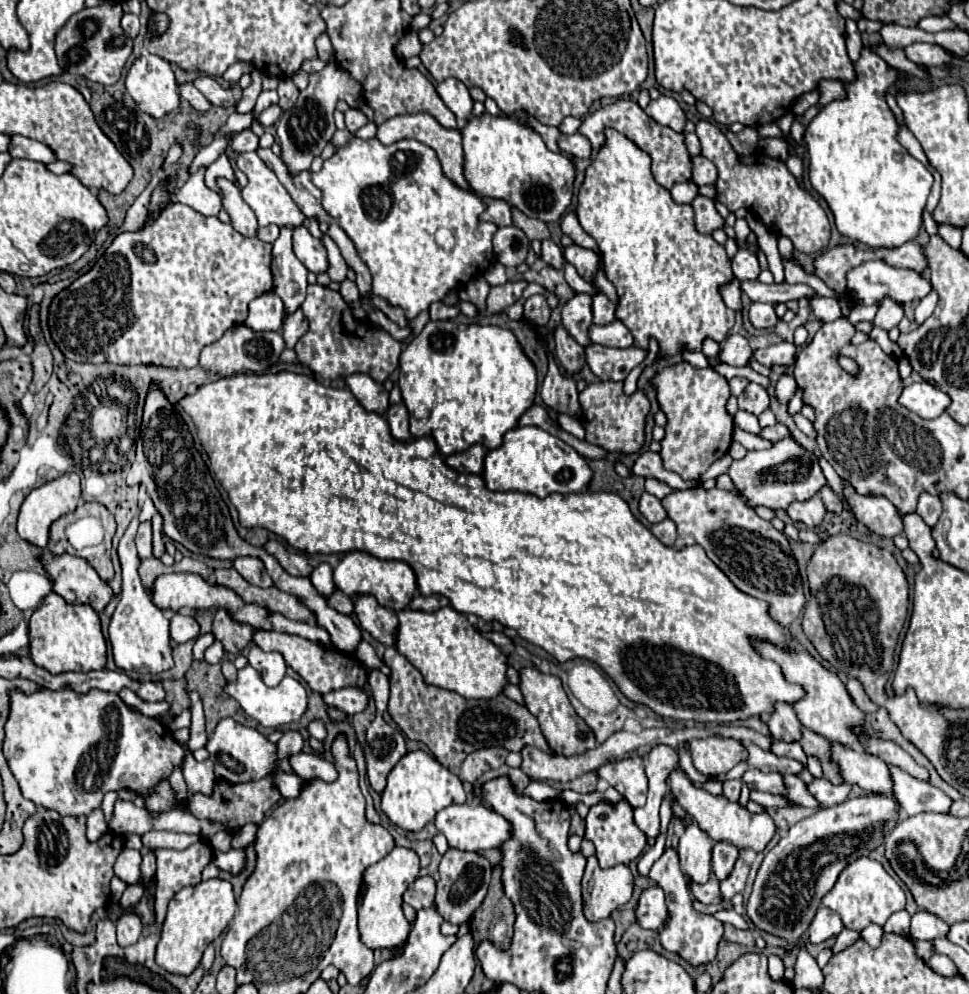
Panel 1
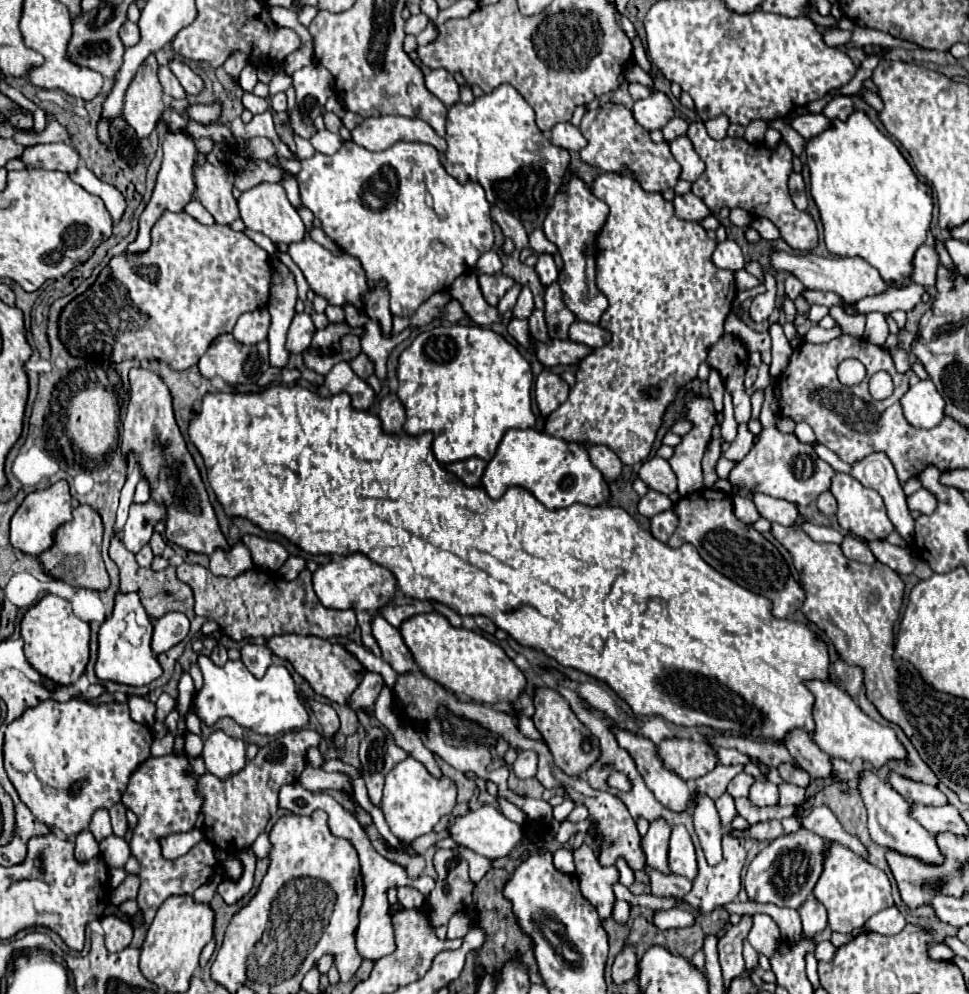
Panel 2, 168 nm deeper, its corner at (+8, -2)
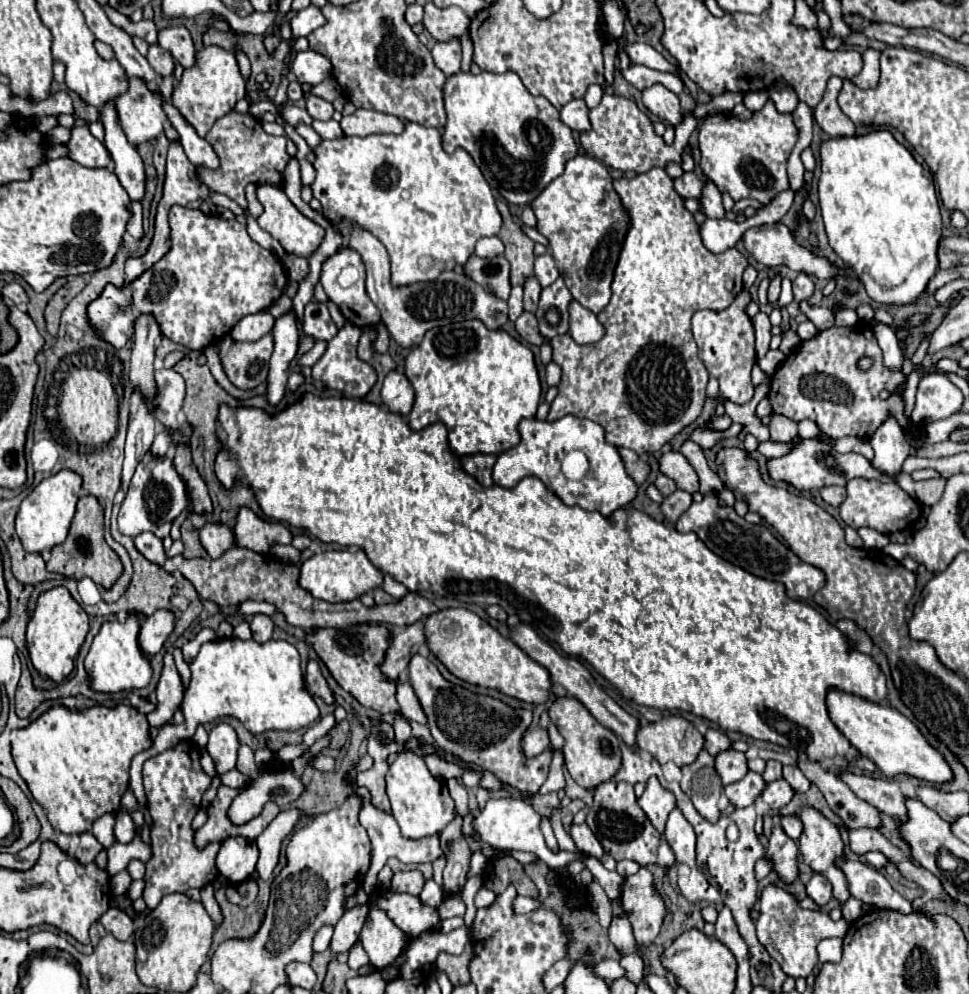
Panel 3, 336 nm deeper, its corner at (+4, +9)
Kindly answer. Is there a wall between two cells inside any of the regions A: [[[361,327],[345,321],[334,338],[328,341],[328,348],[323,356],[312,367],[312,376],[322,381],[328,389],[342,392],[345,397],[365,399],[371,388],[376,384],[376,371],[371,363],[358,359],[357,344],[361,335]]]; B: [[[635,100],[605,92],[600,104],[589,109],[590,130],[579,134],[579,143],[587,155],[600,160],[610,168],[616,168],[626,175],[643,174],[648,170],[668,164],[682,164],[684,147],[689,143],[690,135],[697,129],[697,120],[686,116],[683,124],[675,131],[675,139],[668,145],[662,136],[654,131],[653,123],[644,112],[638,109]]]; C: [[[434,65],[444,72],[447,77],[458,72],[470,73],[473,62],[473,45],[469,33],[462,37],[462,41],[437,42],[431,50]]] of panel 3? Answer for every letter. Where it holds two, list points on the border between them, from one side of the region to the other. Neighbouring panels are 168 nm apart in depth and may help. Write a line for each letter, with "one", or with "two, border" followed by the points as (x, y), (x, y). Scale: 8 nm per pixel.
A: one
B: one
C: two, border (460, 41), (461, 56), (461, 71)

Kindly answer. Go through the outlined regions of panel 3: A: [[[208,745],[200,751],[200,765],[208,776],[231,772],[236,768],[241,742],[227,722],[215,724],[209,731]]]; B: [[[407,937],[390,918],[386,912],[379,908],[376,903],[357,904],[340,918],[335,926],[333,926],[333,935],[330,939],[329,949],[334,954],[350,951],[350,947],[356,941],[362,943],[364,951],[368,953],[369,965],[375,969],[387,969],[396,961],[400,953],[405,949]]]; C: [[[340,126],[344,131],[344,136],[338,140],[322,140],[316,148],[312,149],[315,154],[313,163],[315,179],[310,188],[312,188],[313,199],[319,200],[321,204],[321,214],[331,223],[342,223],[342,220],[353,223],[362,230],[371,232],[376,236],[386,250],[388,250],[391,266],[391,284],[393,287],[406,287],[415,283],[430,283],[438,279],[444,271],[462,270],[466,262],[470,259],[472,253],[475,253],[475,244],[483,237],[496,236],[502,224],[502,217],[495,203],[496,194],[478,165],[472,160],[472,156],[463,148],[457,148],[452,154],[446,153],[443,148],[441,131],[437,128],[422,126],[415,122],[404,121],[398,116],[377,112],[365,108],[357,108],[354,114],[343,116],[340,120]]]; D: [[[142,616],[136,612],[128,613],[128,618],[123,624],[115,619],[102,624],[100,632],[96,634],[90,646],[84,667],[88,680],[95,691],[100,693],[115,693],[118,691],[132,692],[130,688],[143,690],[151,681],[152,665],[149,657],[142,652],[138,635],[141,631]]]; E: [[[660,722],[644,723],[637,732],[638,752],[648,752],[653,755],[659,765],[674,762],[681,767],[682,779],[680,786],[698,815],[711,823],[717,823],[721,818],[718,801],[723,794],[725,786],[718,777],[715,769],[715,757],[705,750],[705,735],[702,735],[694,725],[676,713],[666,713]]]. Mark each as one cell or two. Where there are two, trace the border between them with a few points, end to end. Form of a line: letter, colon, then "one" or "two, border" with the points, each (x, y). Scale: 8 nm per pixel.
A: two, border (206, 748), (212, 761), (218, 773)
B: two, border (368, 904), (367, 917), (359, 931), (359, 940)
C: two, border (407, 122), (400, 133), (370, 133), (362, 136), (345, 135)
D: one
E: two, border (704, 749), (694, 761), (681, 767)

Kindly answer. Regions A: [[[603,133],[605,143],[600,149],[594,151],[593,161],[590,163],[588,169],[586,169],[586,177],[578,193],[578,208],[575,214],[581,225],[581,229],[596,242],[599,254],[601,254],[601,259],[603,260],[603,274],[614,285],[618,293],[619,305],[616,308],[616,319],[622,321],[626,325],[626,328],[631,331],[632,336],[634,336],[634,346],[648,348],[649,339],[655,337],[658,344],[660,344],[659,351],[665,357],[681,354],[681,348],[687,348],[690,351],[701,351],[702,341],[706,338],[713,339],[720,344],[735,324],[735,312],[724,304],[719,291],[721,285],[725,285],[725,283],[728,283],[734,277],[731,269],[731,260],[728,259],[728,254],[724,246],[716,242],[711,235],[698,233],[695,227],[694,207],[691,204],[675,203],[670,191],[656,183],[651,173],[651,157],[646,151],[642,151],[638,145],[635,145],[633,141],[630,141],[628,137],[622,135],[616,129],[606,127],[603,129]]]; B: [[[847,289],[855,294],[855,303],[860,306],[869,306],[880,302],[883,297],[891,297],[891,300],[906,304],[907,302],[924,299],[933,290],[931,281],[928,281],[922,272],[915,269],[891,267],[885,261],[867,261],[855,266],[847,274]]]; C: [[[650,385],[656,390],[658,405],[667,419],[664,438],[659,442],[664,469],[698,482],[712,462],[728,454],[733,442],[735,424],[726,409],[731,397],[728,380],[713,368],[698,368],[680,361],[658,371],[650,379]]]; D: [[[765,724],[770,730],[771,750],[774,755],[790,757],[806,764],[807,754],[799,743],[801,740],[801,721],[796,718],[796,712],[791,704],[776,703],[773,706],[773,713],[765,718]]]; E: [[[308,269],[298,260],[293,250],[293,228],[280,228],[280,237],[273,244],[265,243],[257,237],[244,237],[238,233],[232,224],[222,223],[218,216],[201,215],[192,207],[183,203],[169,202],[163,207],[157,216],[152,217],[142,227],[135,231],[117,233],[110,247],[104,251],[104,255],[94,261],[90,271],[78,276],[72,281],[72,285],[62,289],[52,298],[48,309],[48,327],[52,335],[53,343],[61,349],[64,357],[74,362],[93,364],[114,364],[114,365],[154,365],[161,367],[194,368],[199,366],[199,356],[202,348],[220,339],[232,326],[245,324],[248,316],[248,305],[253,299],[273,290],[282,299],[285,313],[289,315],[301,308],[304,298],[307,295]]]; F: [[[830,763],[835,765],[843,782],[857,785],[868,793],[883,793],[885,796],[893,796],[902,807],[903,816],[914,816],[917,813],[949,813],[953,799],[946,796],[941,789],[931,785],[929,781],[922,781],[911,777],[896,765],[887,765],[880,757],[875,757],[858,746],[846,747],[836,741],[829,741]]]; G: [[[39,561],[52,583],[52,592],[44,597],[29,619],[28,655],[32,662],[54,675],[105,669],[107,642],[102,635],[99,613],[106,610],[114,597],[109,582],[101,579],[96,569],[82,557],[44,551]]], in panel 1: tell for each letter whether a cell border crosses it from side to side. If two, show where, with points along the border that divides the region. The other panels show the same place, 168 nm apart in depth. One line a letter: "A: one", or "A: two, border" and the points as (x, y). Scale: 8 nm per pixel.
A: one
B: one
C: one
D: two, border (770, 735), (786, 741), (798, 741)
E: two, border (273, 244), (270, 253), (273, 289)
F: two, border (887, 765), (889, 781), (892, 785), (891, 793), (893, 795)
G: two, border (52, 592), (56, 592), (70, 604), (89, 604), (98, 613)

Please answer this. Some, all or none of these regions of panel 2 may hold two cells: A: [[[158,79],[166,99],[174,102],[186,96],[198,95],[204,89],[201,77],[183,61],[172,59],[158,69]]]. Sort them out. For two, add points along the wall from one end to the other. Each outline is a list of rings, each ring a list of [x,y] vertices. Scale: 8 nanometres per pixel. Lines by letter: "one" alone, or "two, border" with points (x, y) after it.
A: two, border (166, 66), (171, 70), (187, 95)

